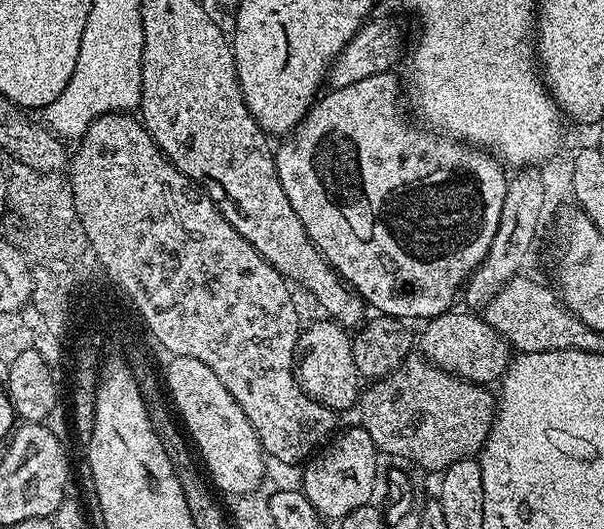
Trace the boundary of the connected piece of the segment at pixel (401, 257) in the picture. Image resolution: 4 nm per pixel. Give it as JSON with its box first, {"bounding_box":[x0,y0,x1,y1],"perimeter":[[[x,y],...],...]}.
{"bounding_box":[274,72,508,319],"perimeter":[[[393,72],[377,73],[368,79],[360,79],[360,83],[351,83],[349,87],[323,92],[311,105],[298,128],[283,140],[286,142],[282,146],[277,146],[274,166],[280,179],[280,187],[284,187],[284,195],[288,195],[288,203],[292,203],[292,211],[296,211],[300,223],[304,223],[312,244],[320,250],[326,262],[342,276],[343,281],[362,296],[362,300],[371,310],[399,319],[433,319],[447,312],[453,306],[450,304],[454,300],[459,300],[470,274],[488,255],[496,229],[500,227],[500,213],[504,204],[508,174],[506,175],[507,170],[502,162],[484,149],[476,149],[472,145],[439,135],[426,127],[417,129],[416,126],[409,125],[398,110],[400,81],[394,76]]]}

